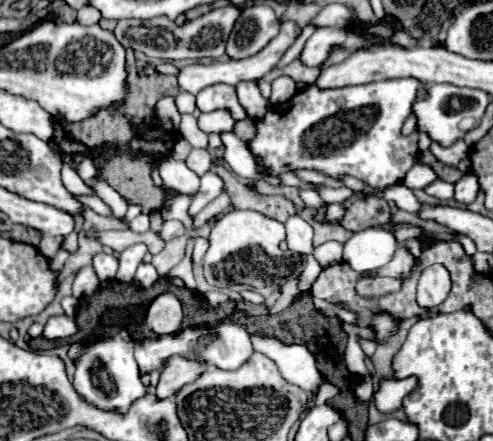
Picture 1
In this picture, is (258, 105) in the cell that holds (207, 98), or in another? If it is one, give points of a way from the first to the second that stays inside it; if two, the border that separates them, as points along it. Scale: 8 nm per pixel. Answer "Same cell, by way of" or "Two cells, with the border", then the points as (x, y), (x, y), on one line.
Two cells, with the border (236, 87), (236, 93), (238, 99), (240, 100), (240, 105), (242, 105), (242, 107), (244, 107), (244, 109), (246, 110), (248, 118)

